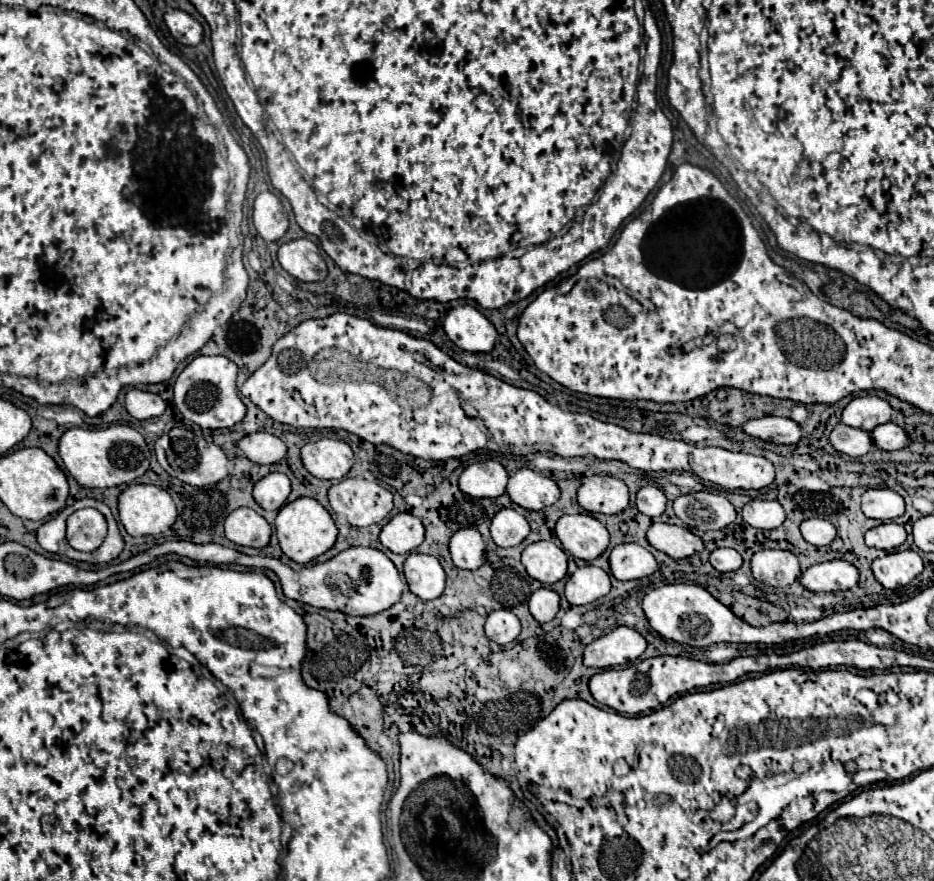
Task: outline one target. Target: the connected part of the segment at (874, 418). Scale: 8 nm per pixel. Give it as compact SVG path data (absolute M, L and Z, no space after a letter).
M876 395L856 397L848 403L842 413L842 423L858 427L864 431L874 431L878 425L884 425L892 419L892 405Z

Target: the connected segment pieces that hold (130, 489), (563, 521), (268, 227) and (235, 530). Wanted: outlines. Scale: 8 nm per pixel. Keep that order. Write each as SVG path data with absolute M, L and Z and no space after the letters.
M132 483L120 493L118 513L132 537L164 533L178 517L172 497L162 487L144 483Z
M586 513L562 515L556 521L554 531L564 551L584 561L596 559L600 553L604 553L604 549L610 543L606 527L598 519Z
M264 191L256 197L252 217L256 231L264 241L278 241L288 229L288 215L280 199L270 191Z
M240 507L226 517L224 535L242 547L266 547L270 541L270 525L254 509Z

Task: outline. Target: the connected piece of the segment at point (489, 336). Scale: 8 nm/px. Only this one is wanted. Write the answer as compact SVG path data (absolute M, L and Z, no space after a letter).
M458 305L444 317L446 335L464 351L488 353L496 343L494 325L472 305Z

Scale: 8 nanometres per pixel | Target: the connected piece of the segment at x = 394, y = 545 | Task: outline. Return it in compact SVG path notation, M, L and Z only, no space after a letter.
M410 513L394 515L380 531L380 543L392 553L410 553L424 541L422 521Z

